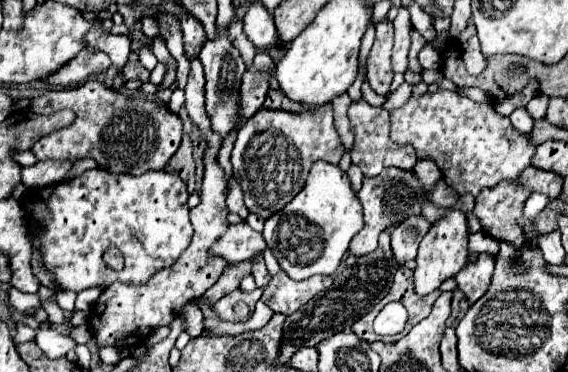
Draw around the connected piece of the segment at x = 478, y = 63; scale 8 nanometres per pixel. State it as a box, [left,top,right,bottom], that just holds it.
[461,35,485,75]

